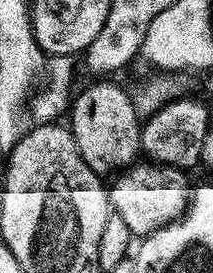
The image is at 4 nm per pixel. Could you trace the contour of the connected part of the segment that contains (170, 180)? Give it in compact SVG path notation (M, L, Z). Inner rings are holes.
M135 163L130 168L121 170L113 178L114 186L111 184L108 189L111 210L124 219L130 234L138 239L179 220L192 196L192 184L183 170L173 169L170 165L142 164Z

